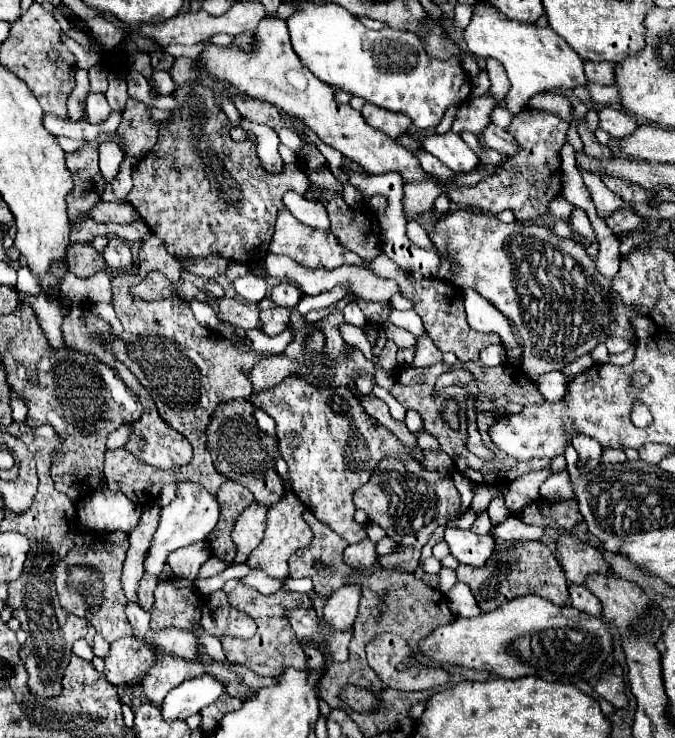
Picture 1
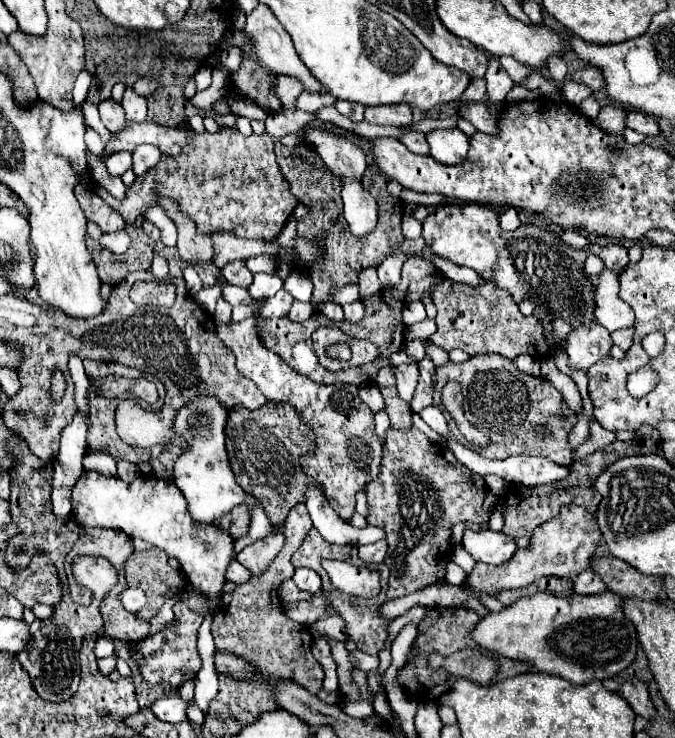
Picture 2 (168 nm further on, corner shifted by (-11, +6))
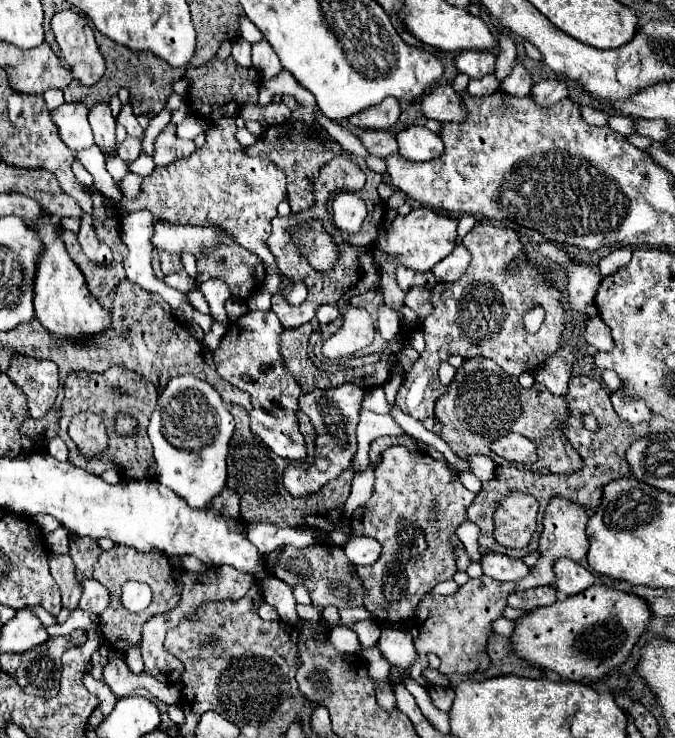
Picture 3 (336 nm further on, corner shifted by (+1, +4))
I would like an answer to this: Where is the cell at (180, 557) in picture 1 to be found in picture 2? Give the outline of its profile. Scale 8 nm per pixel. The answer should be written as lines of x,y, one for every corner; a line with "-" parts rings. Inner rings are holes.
84,472
72,488
72,516
82,526
112,528
112,530
120,530
128,534
130,538
142,538
146,542
152,542
156,548
164,550
170,558
176,558
180,562
190,584
196,590
200,590
208,600
214,600
222,594
222,588
226,582
224,574
232,560
234,540
218,526
194,526
192,518
188,518
184,496
180,494
174,482
160,482
158,478
152,478
152,476
138,476
134,482
126,484
120,478
106,478
98,472

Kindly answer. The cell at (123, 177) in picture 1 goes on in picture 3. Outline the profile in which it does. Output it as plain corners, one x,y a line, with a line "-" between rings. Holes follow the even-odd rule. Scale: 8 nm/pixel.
126,138
120,146
118,146
118,156
124,160
124,162
134,162
140,154
140,142
136,138

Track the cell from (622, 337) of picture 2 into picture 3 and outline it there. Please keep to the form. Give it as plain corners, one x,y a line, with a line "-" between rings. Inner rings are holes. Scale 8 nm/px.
596,316
596,318
590,318
586,322
586,330
584,330
584,340
588,344
592,344
596,350
600,352
608,352
612,350
612,336
608,332
608,326

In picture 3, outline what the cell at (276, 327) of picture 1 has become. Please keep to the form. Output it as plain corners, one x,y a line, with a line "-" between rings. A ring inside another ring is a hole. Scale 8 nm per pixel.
272,294
272,312
280,318
284,328
298,328
314,318
314,302
306,298
300,306
290,306
280,294

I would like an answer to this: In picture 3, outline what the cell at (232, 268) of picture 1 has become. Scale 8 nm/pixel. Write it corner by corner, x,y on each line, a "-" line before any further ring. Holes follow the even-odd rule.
216,278
216,280
208,280
200,286
200,292
204,294
208,306
210,306
210,316
214,322
226,322
226,308
224,302
230,298
228,296
228,286

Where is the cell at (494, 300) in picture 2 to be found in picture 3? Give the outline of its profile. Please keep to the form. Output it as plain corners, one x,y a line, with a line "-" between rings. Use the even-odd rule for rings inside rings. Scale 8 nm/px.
476,224
464,236
464,246
472,254
472,262
460,280
436,284
432,292
434,314
422,324
426,350
408,370
396,394
396,406
416,420
434,416
436,400
446,394
446,386
440,384
436,372
448,356
486,356
496,360
508,374
520,376
528,370
536,370
544,362
544,356
560,346
560,338
566,330
566,310
560,302
562,292
550,280
552,268
536,268
528,260
514,230
494,224
-
510,262
516,262
516,274
510,274
-
532,304
542,304
546,310
544,324
536,334
528,334
522,324
522,314

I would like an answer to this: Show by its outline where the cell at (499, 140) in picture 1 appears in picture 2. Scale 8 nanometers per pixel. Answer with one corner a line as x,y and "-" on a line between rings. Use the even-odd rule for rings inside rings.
470,104
460,108
460,116
466,118
476,126
476,130
486,132
486,134
498,134
498,122
496,118
486,110
484,104

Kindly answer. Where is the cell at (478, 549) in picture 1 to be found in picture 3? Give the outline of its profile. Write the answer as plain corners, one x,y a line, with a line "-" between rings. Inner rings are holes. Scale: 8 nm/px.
492,552
488,556
482,554
480,564
482,564
486,576
492,576
500,582
520,580
530,572
530,568
522,560
516,560
516,558
504,556
504,554
492,554

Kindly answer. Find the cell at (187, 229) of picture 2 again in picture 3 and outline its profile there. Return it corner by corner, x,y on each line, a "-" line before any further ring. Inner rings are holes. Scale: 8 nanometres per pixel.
126,174
124,178
122,178
122,192
124,192
124,196
126,198
136,198
138,196
138,192
140,192
140,184
142,184
142,176
138,176
138,174

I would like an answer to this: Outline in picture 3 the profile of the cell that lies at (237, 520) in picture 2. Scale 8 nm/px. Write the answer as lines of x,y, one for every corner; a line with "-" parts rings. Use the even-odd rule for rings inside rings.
224,488
216,496
216,500
210,502
210,506
216,508
216,512
224,512
224,516
232,516
232,518
240,516
240,496
230,488

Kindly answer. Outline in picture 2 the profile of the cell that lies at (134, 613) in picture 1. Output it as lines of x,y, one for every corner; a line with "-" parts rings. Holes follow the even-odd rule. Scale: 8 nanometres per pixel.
126,588
122,594
120,594
120,602
126,610
130,612
140,612
142,606
146,604
146,596
140,588

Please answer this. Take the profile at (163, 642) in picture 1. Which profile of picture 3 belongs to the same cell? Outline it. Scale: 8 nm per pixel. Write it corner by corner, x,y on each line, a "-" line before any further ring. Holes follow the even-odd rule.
76,538
70,542
70,556
76,564
76,578
92,578
94,564
102,554
100,546
92,538

